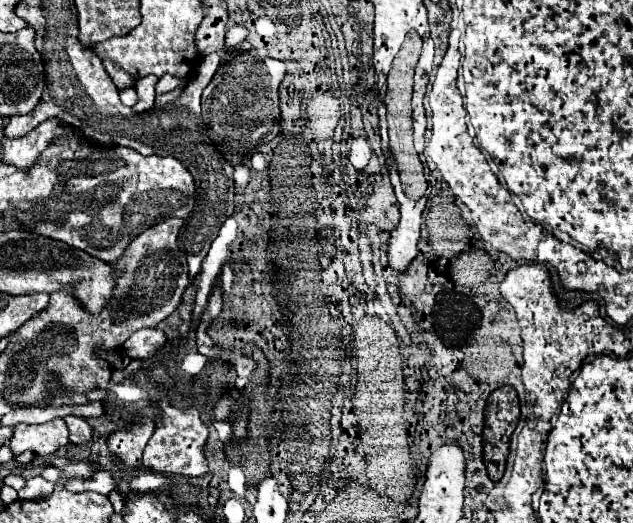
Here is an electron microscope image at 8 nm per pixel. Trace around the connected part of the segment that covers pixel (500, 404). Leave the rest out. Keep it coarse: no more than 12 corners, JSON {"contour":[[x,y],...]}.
{"contour":[[514,387],[490,393],[484,419],[484,463],[500,481],[508,443],[520,419]]}

